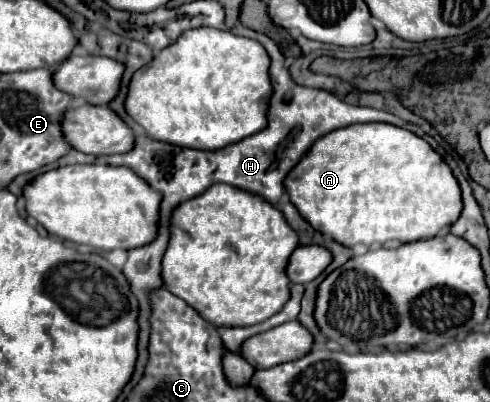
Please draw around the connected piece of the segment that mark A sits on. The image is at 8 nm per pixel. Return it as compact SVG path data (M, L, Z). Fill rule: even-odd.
M352 124L332 130L318 138L314 146L284 178L284 188L300 216L318 232L332 236L338 244L384 244L388 240L414 242L426 240L448 228L462 212L462 196L448 164L430 148L430 144L410 130L392 124Z

